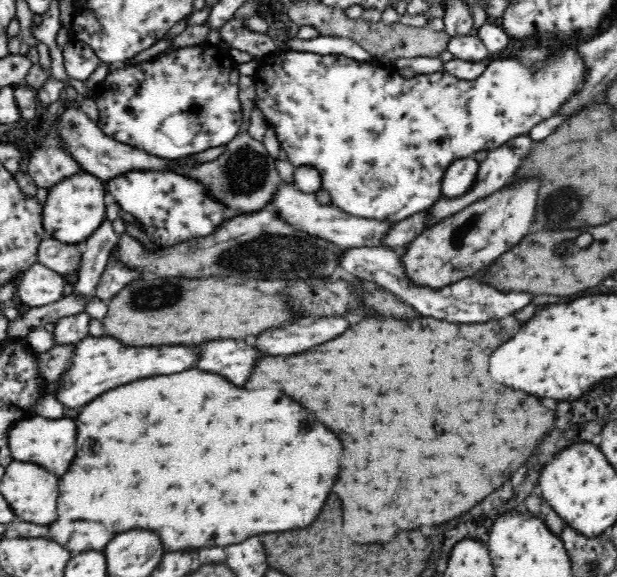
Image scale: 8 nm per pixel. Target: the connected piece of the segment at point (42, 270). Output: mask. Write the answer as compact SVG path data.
M37 262L23 272L23 278L17 286L17 296L30 307L58 302L64 297L63 277Z

